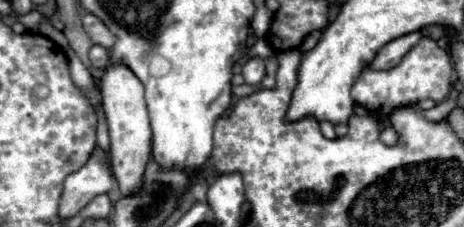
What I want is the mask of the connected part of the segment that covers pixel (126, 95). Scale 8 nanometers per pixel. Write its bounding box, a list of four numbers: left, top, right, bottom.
[100,60,150,196]

